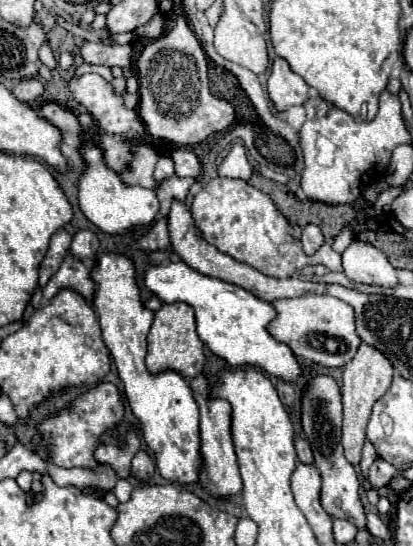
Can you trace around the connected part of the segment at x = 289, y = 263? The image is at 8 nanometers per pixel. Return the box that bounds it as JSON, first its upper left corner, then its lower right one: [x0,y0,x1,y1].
[191,179,341,277]

